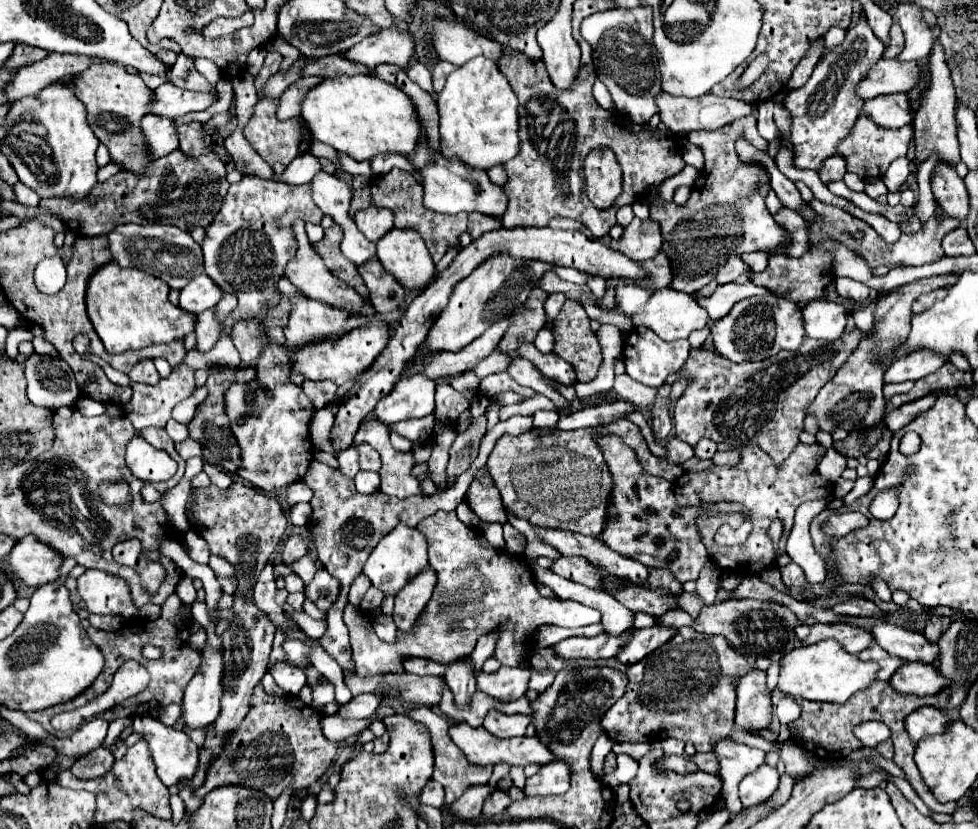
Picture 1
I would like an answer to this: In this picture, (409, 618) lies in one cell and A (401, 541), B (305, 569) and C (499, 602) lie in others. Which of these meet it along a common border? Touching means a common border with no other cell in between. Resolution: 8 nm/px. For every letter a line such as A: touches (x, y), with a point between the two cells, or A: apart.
A: touches (409, 580)
B: apart
C: touches (428, 599)

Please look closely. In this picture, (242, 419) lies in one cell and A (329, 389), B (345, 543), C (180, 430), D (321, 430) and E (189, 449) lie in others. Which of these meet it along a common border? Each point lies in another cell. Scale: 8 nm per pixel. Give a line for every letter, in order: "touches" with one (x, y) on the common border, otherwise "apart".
A: touches (308, 396)
B: touches (307, 469)
C: apart
D: touches (309, 430)
E: apart

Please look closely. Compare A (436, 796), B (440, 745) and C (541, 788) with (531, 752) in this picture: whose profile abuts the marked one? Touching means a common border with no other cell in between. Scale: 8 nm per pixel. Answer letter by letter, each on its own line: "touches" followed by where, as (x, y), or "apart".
A: apart
B: touches (463, 752)
C: touches (549, 762)

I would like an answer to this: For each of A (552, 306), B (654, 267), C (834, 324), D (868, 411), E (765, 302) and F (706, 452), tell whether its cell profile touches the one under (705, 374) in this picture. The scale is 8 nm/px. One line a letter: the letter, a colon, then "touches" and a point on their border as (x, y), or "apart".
A: apart
B: apart
C: touches (824, 341)
D: touches (835, 373)
E: touches (761, 360)
F: touches (708, 438)

